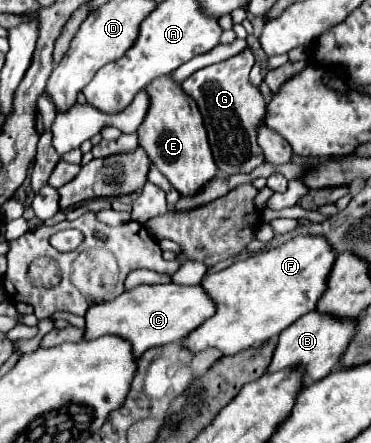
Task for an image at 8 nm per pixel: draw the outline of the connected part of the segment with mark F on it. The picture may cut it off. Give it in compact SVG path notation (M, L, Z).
M300 235L280 247L236 261L220 273L206 275L200 285L212 297L216 313L188 333L182 345L194 349L194 353L218 349L224 355L232 355L280 335L280 331L296 319L316 309L316 301L326 289L326 277L334 259L332 247L322 237Z

